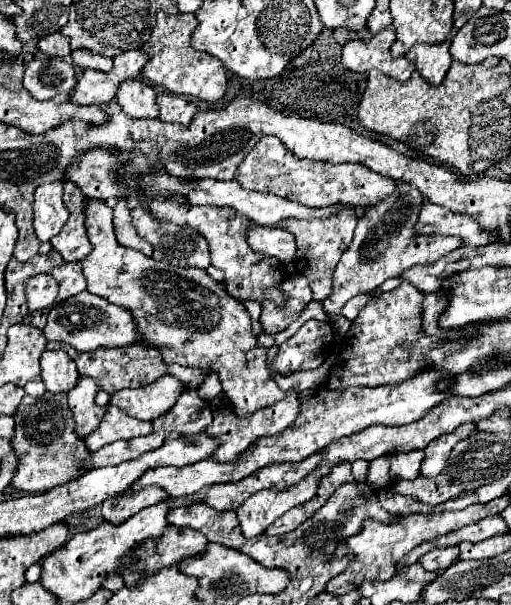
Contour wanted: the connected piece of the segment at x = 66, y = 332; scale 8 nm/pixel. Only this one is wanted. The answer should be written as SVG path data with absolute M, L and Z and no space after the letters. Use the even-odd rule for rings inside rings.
M87 290L55 304L49 312L47 326L43 330L47 340L59 340L73 346L77 352L93 352L97 348L127 348L133 344L149 346L143 334L139 332L133 314L121 306L109 304L105 298L99 298Z

